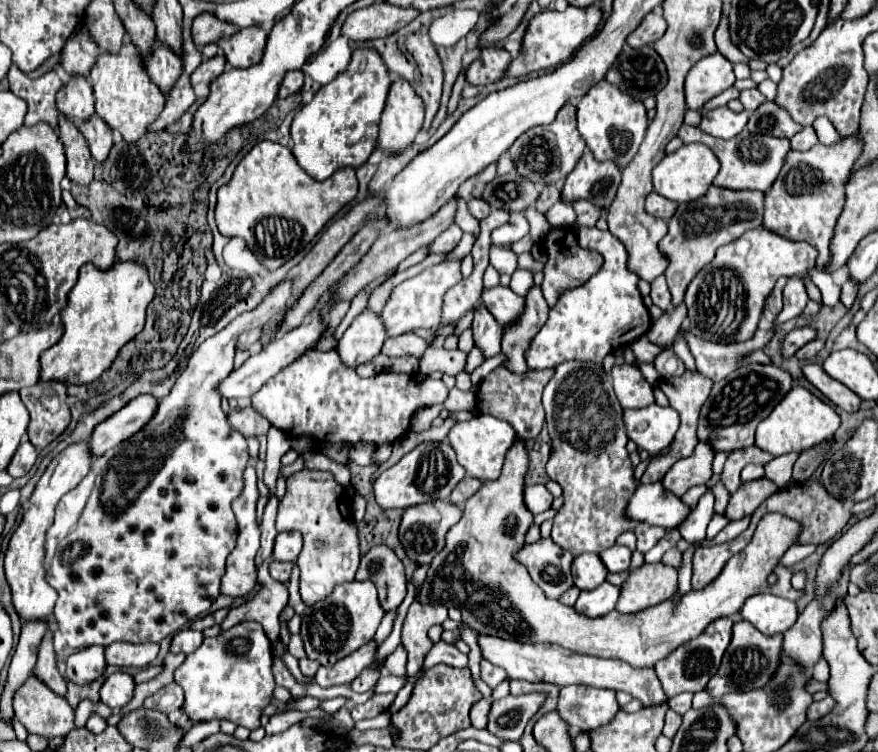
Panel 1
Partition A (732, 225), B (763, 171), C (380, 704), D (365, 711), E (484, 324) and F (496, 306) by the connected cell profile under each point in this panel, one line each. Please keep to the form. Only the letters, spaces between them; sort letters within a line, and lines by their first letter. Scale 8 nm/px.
A
B
C D
E
F

